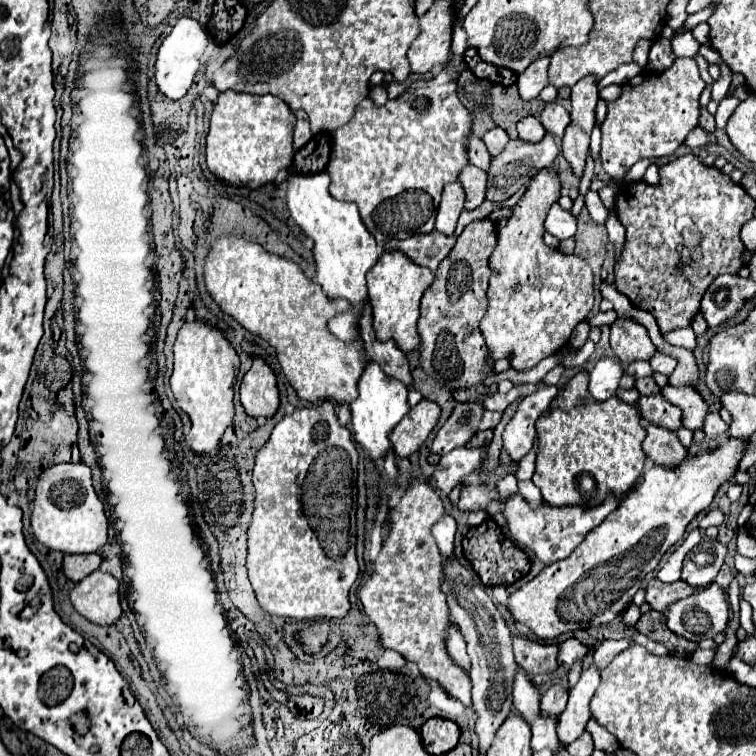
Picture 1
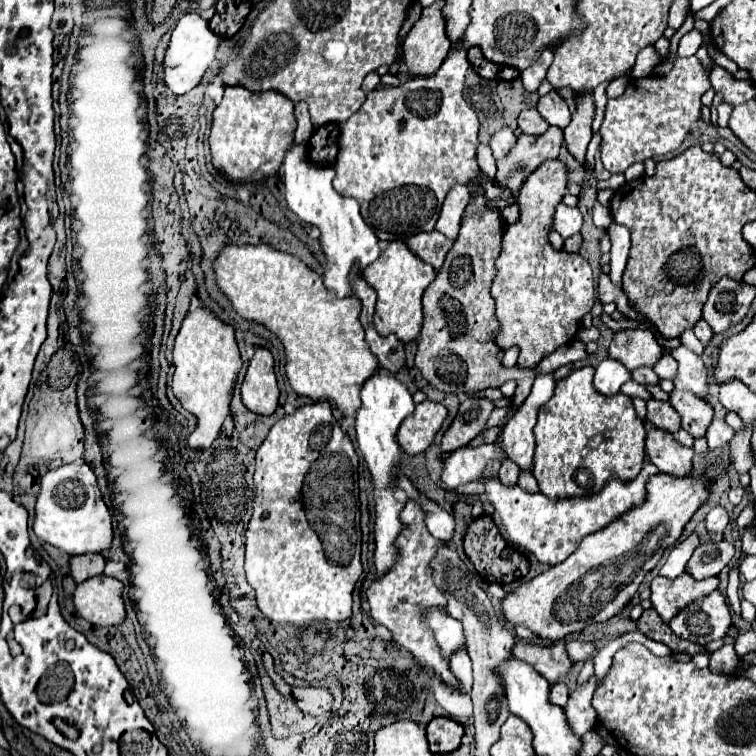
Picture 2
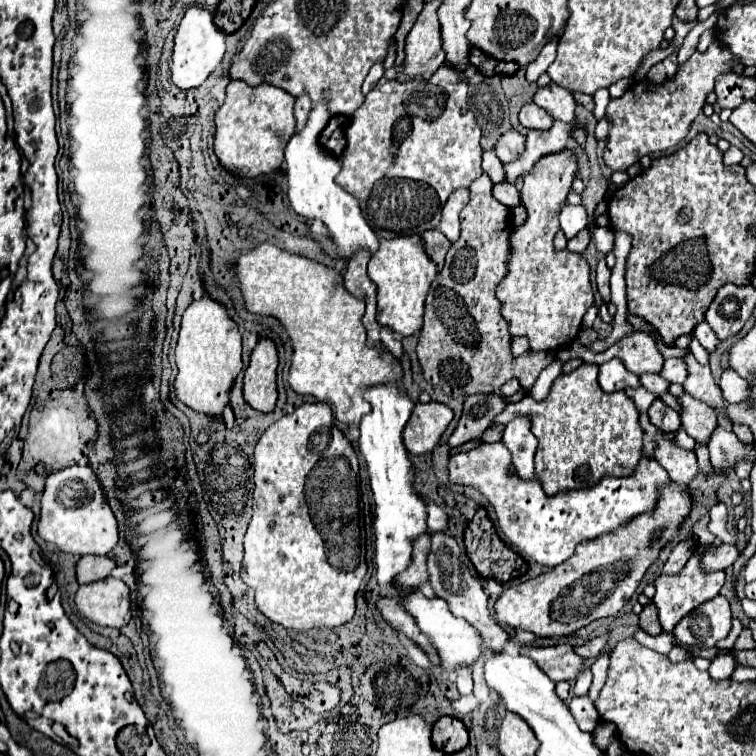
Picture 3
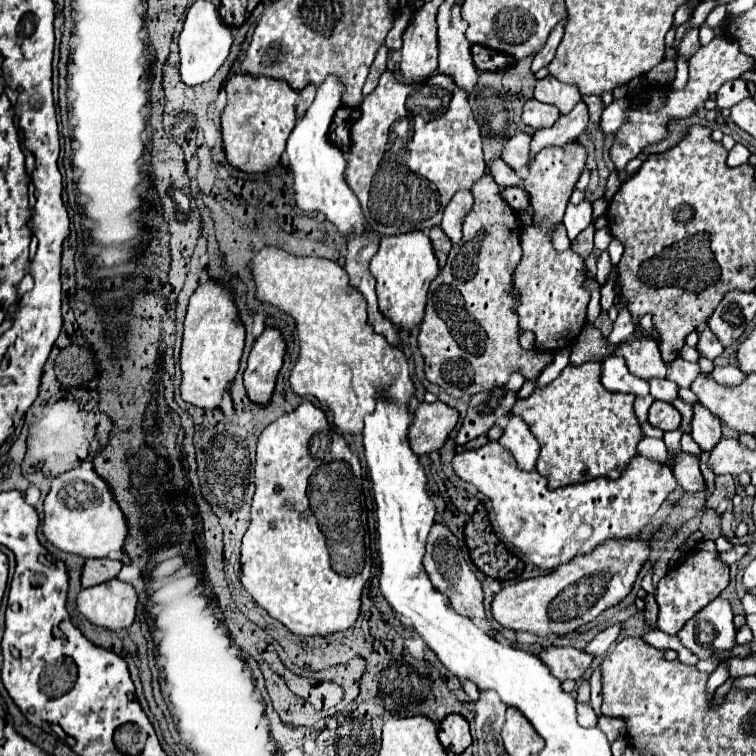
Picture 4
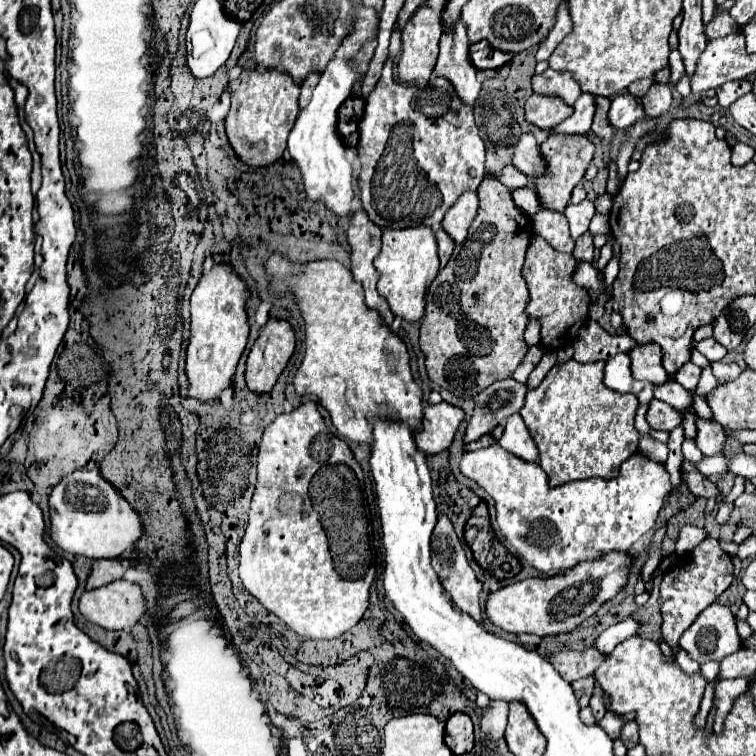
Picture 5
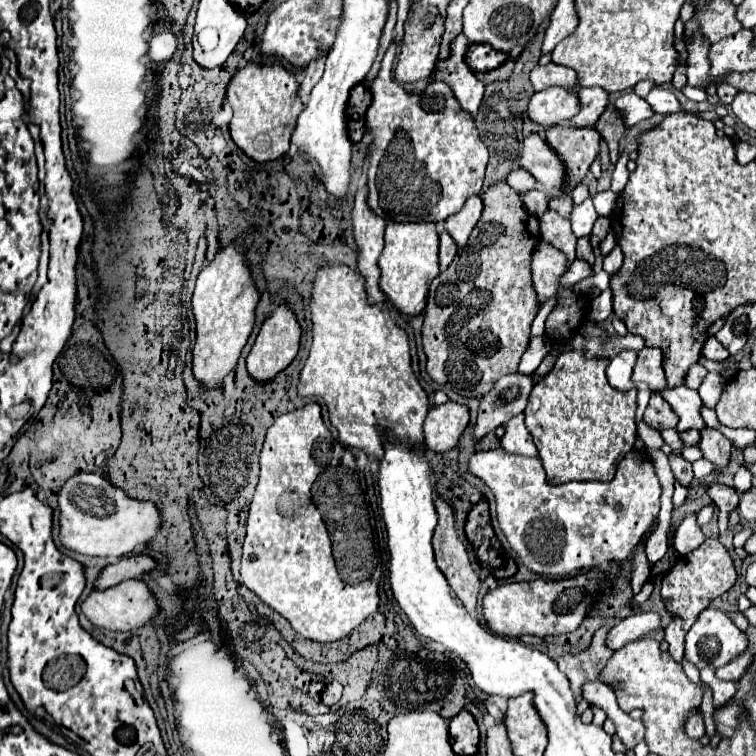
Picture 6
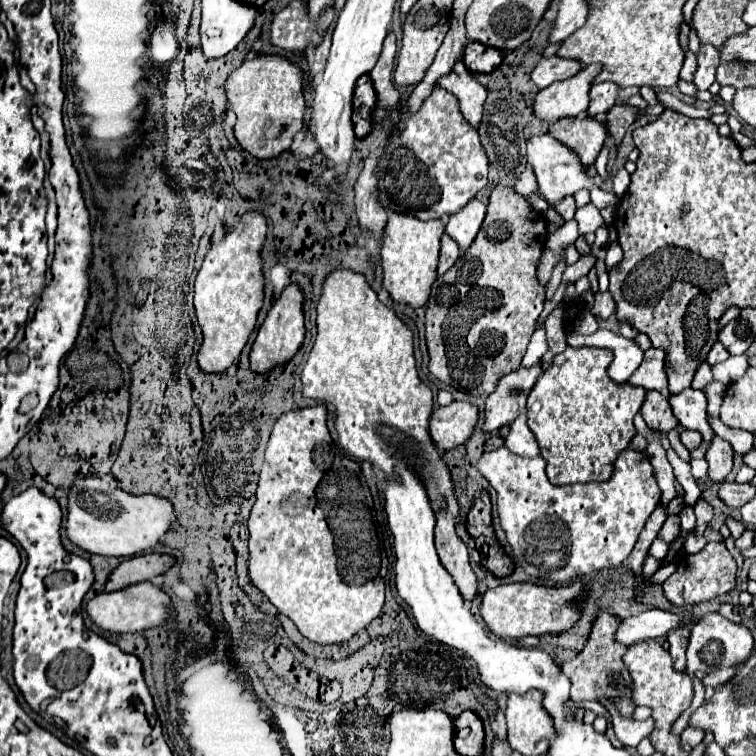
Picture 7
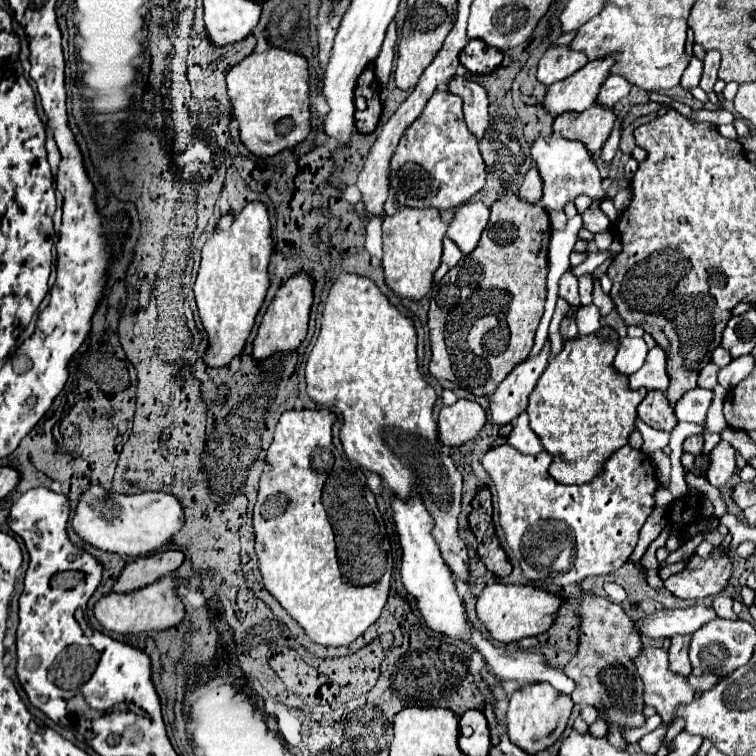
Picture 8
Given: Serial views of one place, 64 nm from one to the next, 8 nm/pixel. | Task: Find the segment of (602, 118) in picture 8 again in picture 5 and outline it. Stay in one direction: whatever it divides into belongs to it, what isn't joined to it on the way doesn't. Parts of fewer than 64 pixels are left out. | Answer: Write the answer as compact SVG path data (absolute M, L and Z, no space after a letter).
M548 136L548 140L540 146L540 154L544 156L546 172L532 180L540 206L554 210L554 212L564 212L564 208L570 202L570 194L572 194L574 186L582 180L582 176L594 156L594 144L586 136Z

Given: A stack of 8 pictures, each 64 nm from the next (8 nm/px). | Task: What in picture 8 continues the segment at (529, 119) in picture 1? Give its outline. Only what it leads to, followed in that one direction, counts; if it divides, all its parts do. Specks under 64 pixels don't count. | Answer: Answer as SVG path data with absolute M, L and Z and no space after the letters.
M612 58L592 60L576 74L548 86L546 96L542 100L542 108L554 118L564 112L584 112L594 104L596 92L608 78L608 68L612 64Z

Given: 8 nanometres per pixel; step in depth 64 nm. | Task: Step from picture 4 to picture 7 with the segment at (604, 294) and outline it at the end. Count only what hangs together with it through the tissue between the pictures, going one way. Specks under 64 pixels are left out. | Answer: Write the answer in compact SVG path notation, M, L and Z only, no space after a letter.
M618 241L613 242L607 249L605 264L607 270L610 270L614 266L618 265L623 258L623 250Z

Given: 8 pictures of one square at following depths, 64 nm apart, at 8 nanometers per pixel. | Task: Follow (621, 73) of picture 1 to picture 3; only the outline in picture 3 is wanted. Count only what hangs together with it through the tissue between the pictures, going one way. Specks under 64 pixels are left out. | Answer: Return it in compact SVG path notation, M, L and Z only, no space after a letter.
M596 90L594 92L594 118L596 122L600 122L604 118L604 112L606 112L606 106L610 102L610 94L606 90Z

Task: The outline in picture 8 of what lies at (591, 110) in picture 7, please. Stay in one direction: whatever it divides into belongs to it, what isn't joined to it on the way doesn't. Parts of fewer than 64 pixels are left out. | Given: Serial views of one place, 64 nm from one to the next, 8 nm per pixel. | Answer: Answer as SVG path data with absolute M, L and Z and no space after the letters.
M608 76L608 80L604 80L604 84L600 86L600 92L596 96L596 104L604 106L604 108L614 108L618 104L620 98L624 98L630 92L632 84L626 82L620 76Z

